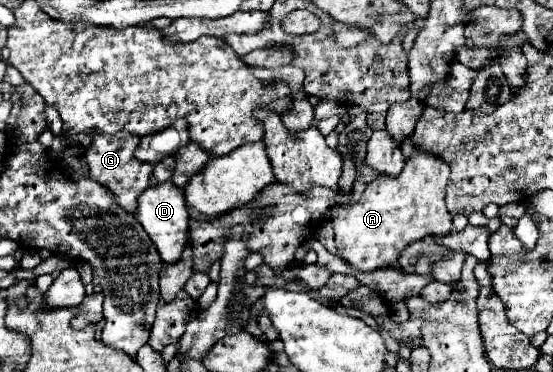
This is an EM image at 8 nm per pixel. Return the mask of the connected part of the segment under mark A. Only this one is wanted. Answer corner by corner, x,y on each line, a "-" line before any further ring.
415,148
405,160
399,176
383,176
367,184
359,202
353,206
333,206
331,224
335,230
337,254
353,264
357,270
369,272
377,268
397,266
399,252
429,234
445,236
451,232
451,214
445,208
445,186
449,180
449,166
435,154

